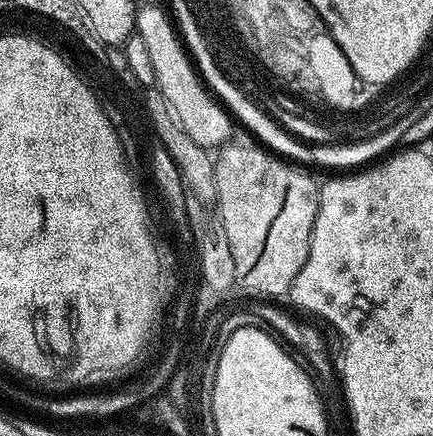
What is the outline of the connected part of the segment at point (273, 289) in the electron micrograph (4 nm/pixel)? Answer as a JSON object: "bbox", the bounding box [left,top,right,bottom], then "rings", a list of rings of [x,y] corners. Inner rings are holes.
{"bbox":[214,146,319,300],"rings":[[[254,146],[225,147],[214,159],[214,185],[217,198],[217,213],[222,218],[227,233],[228,244],[235,261],[235,283],[237,289],[262,300],[289,295],[290,286],[296,280],[300,268],[308,260],[310,251],[310,233],[318,215],[319,183],[314,183],[310,174],[305,174],[297,165],[289,166],[281,162],[274,154],[266,150],[257,150]]]}

